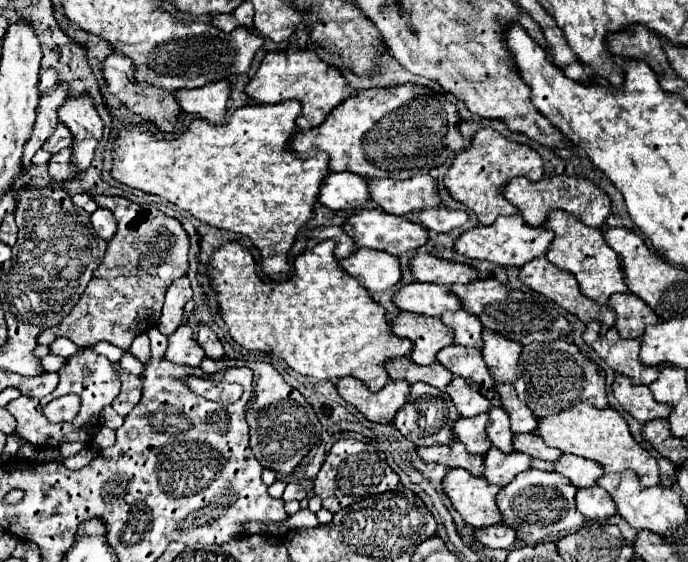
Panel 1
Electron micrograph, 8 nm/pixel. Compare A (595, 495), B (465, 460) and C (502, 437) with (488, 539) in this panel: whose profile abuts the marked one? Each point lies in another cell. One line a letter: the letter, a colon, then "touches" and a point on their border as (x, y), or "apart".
A: apart
B: apart
C: apart

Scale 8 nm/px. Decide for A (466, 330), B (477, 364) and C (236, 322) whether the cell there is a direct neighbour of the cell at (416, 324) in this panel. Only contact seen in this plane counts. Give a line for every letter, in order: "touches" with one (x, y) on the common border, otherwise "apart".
A: touches (448, 327)
B: touches (439, 351)
C: touches (401, 337)

